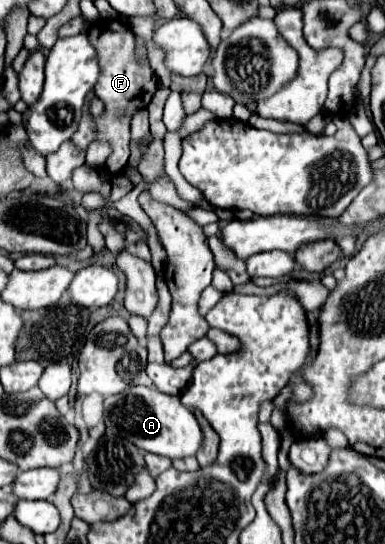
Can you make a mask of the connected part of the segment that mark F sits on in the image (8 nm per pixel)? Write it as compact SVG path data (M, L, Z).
M100 19L88 29L88 39L96 49L96 55L98 55L96 59L100 65L100 77L94 87L94 93L106 105L104 115L96 119L98 139L112 143L114 153L110 155L106 169L116 175L126 167L128 157L130 157L128 155L128 151L130 151L130 119L138 109L146 107L152 101L152 97L158 89L158 83L156 83L156 75L154 75L152 67L148 63L140 63L134 57L134 35L126 23L112 21L112 19Z

